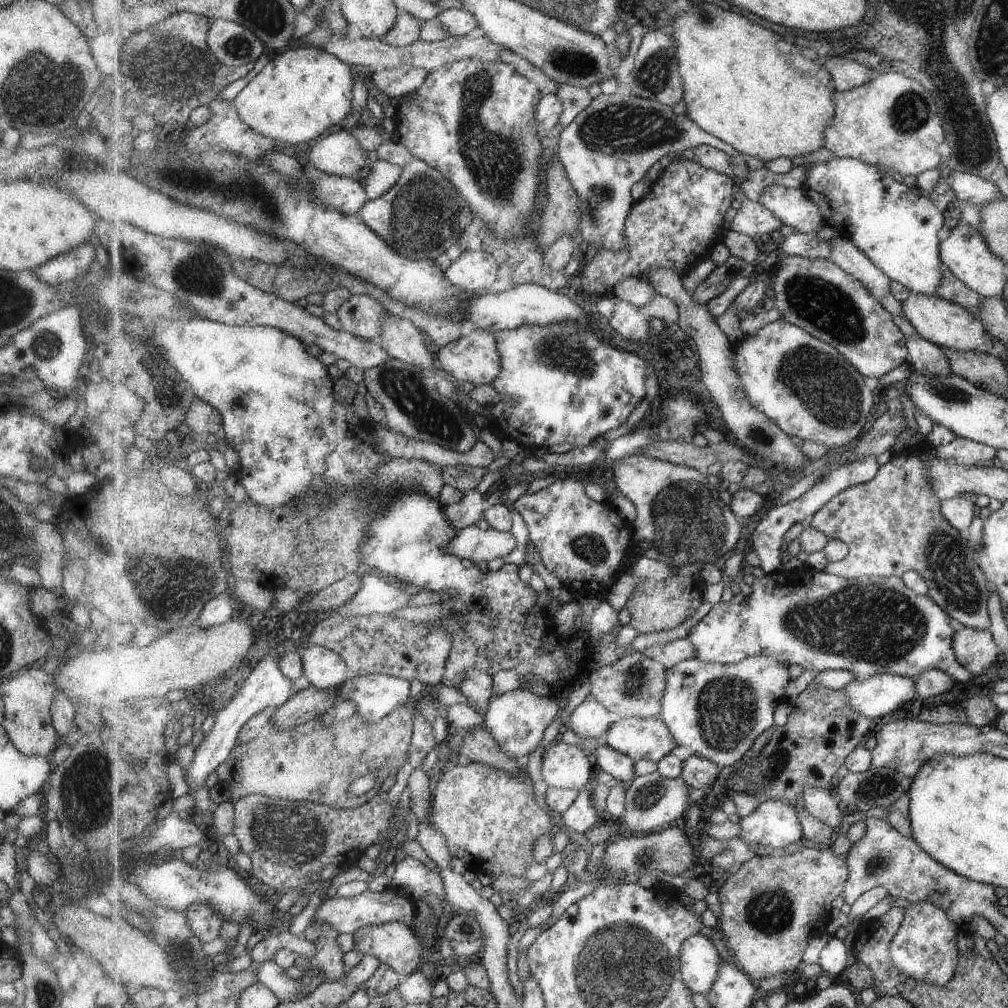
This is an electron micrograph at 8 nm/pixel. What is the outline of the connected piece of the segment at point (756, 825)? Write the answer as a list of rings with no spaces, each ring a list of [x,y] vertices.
[[[764,800],[749,816],[739,820],[741,831],[737,837],[746,844],[751,844],[751,848],[763,848],[763,846],[773,846],[773,848],[783,849],[785,846],[795,844],[804,838],[803,825],[799,822],[799,812],[795,810],[794,804],[777,800]]]

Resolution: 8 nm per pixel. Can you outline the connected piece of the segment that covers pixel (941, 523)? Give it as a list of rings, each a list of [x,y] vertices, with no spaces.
[[[958,437],[951,445],[941,447],[917,445],[905,452],[892,454],[891,460],[881,466],[873,480],[847,488],[837,494],[810,519],[811,526],[829,536],[830,540],[838,539],[850,546],[850,553],[845,560],[827,563],[822,571],[851,580],[877,576],[903,577],[903,574],[909,570],[917,570],[929,584],[928,595],[945,612],[961,622],[963,626],[982,631],[989,630],[991,616],[987,610],[987,600],[989,600],[991,591],[988,588],[985,574],[981,570],[981,564],[979,564],[979,554],[975,552],[969,540],[965,540],[959,534],[960,531],[953,527],[942,514],[942,502],[934,494],[928,480],[928,471],[924,468],[925,461],[921,456],[940,457],[962,465],[989,467],[995,464],[997,451],[994,447]]]

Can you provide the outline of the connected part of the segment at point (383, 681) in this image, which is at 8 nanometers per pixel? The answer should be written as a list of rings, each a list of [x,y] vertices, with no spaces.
[[[373,673],[365,676],[351,675],[338,691],[339,698],[337,698],[337,703],[346,700],[354,702],[356,704],[355,714],[361,716],[365,722],[381,722],[397,706],[412,704],[409,696],[411,694],[411,682],[404,678],[384,675],[383,673]]]

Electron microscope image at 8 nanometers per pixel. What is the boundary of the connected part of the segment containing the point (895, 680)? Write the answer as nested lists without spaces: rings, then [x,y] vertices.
[[[889,673],[855,678],[843,688],[849,704],[867,718],[881,718],[906,702],[920,698],[914,678]]]

